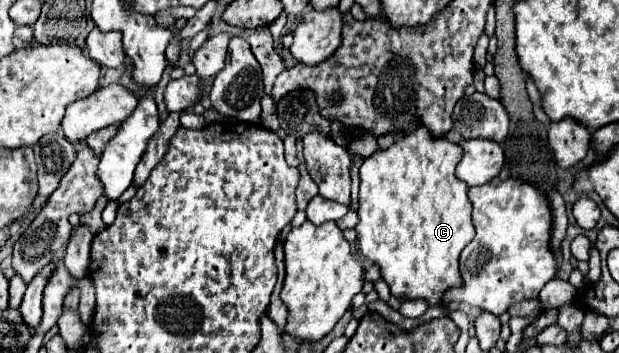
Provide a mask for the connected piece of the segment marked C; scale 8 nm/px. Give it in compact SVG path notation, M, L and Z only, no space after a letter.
M425 125L413 133L399 137L391 147L377 149L361 165L361 189L359 189L359 225L357 231L357 255L375 261L381 267L383 279L391 287L395 297L427 299L429 305L441 303L441 295L449 287L457 287L459 279L459 255L465 245L475 237L471 225L471 199L469 187L455 177L455 167L463 157L459 143L445 137L433 137Z

